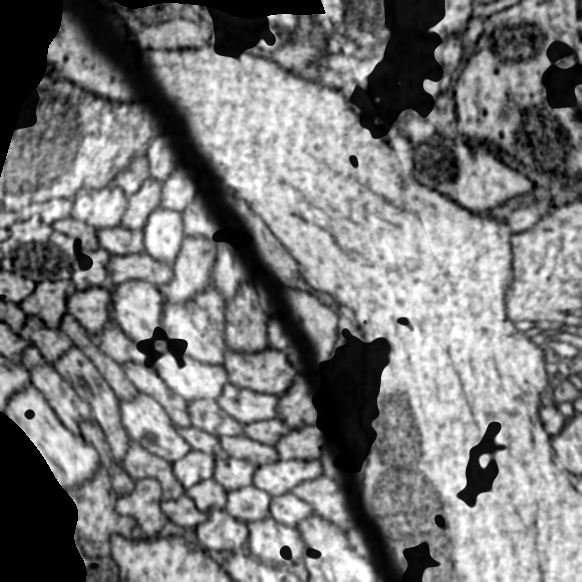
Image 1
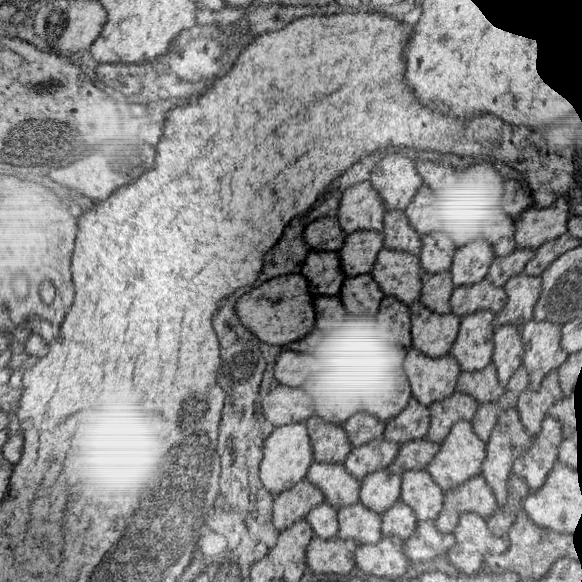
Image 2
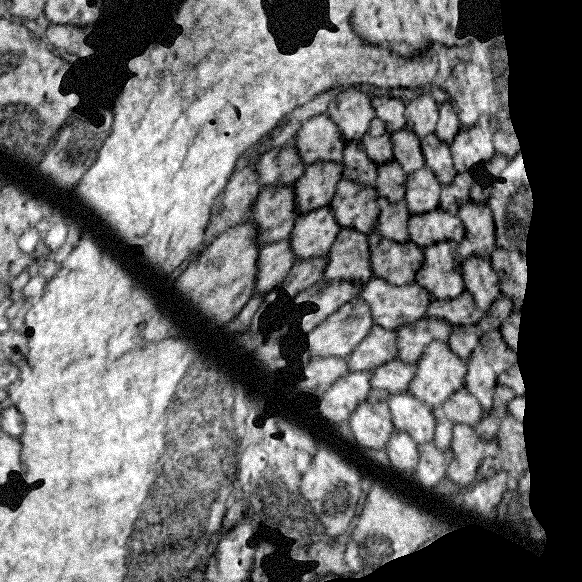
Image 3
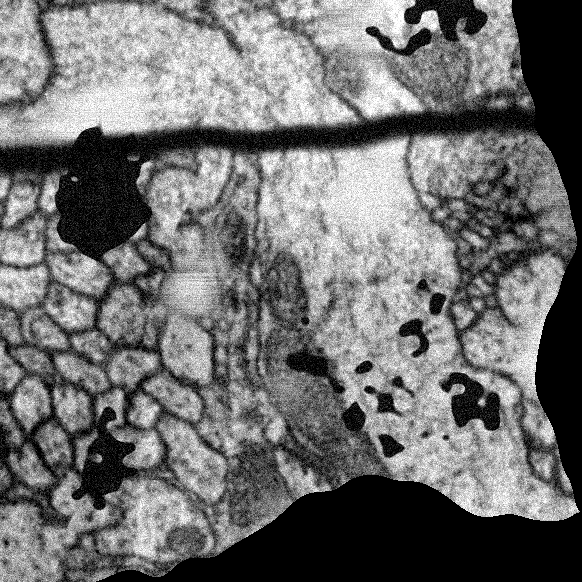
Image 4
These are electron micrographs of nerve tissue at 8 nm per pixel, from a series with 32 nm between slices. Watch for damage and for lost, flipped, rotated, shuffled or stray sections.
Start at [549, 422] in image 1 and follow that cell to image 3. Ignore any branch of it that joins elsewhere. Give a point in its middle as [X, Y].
[10, 421]

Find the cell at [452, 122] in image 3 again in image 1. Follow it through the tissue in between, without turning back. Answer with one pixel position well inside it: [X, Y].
[133, 178]

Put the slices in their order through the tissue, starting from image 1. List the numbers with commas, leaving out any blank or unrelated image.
1, 4, 2, 3

